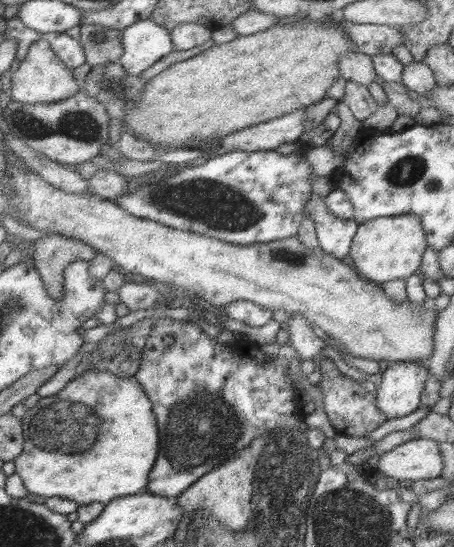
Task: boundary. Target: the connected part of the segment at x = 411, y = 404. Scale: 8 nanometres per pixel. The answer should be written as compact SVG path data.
M388 362L375 391L377 409L387 420L411 413L418 408L427 378L425 363Z

